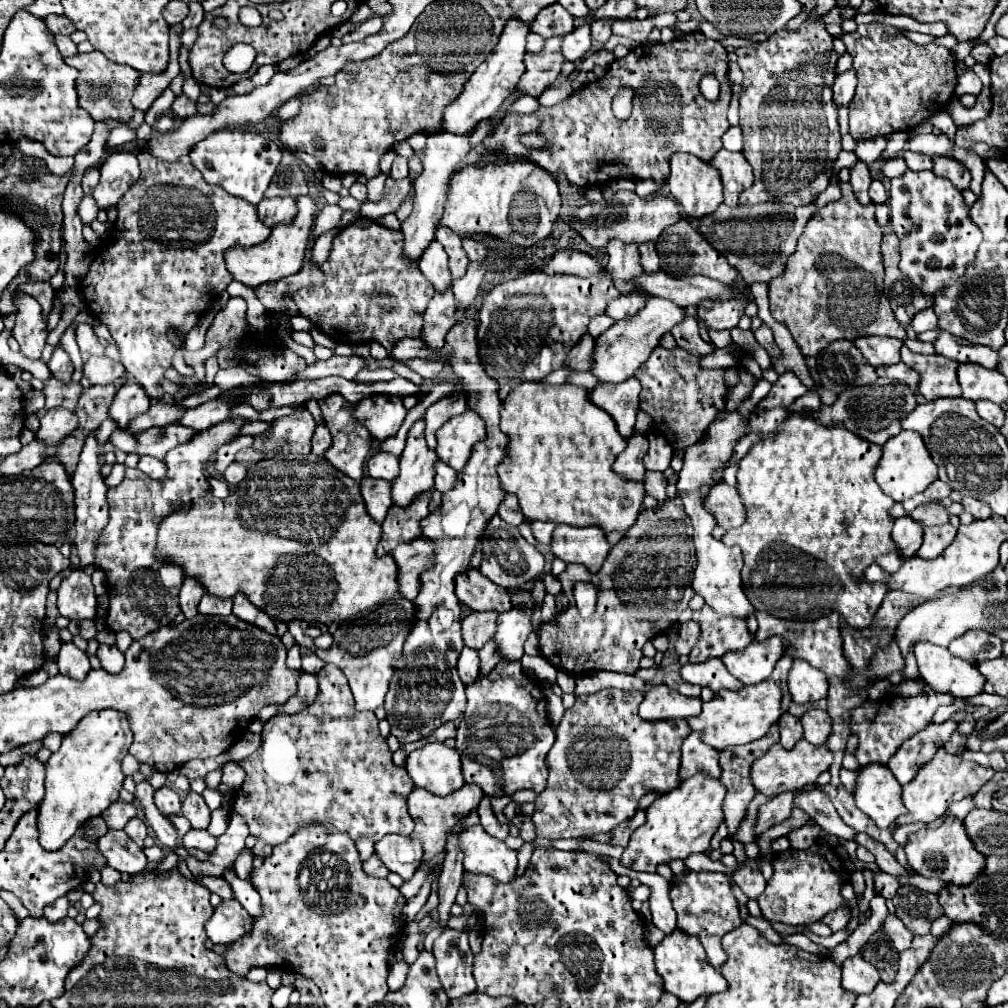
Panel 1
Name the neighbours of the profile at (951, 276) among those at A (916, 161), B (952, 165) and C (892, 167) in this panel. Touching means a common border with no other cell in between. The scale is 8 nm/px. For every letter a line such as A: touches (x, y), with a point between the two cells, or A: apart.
A: touches (920, 170)
B: touches (946, 179)
C: touches (898, 176)

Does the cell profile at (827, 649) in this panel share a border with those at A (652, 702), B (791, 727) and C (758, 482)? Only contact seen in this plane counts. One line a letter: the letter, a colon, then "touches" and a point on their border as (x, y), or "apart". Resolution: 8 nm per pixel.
A: apart
B: apart
C: touches (798, 619)

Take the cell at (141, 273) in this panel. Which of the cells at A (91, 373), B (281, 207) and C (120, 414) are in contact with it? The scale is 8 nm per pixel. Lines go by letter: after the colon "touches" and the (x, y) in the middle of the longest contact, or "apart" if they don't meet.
A: touches (124, 367)
B: touches (260, 219)
C: touches (143, 388)

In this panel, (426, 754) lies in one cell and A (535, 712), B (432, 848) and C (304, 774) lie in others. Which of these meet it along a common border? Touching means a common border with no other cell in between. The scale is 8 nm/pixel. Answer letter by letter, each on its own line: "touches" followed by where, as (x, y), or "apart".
A: touches (460, 764)
B: touches (437, 794)
C: touches (409, 776)

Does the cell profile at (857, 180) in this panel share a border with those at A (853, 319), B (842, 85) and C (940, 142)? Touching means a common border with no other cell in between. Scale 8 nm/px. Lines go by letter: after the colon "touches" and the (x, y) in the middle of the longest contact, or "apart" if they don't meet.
A: touches (856, 197)
B: apart
C: apart

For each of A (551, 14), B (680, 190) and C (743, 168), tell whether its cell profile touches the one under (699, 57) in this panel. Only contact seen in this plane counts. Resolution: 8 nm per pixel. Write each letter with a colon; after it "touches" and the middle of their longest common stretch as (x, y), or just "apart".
A: apart
B: touches (684, 152)
C: touches (714, 153)

